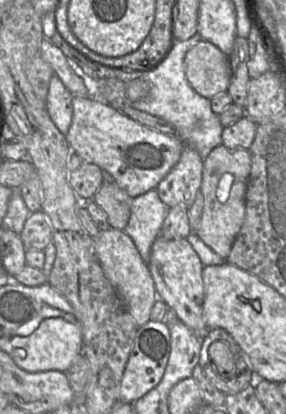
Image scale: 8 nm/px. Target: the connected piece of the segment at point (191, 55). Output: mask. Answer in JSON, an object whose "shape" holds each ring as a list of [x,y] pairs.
{"shape":[[[200,40],[185,55],[185,75],[199,95],[212,99],[227,92],[230,83],[229,59],[217,46]]]}

